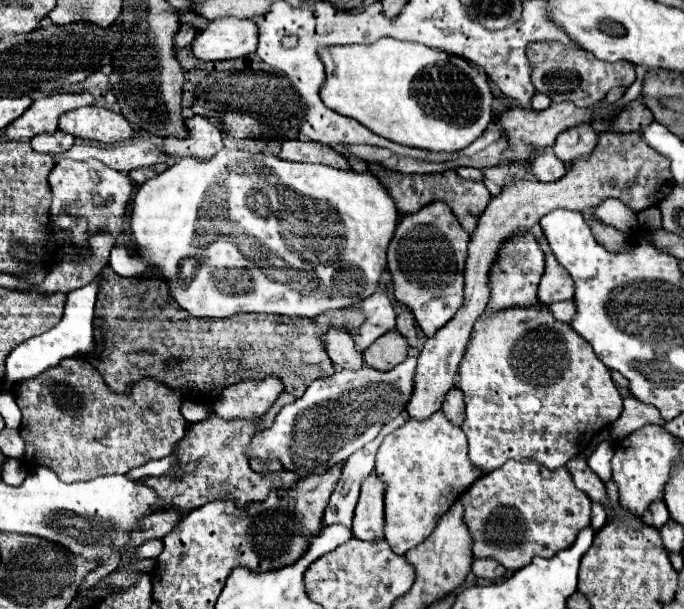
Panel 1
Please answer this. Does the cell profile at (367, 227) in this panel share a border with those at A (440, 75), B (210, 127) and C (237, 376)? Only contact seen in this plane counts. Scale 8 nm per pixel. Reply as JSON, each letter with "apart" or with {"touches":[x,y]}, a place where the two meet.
{"A":"apart","B":{"touches":[200,159]},"C":{"touches":[241,312]}}

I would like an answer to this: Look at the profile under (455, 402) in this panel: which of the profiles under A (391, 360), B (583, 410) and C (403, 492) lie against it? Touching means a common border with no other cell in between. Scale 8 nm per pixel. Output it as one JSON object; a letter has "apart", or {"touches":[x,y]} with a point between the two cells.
{"A":"apart","B":{"touches":[464,404]},"C":{"touches":[449,419]}}

